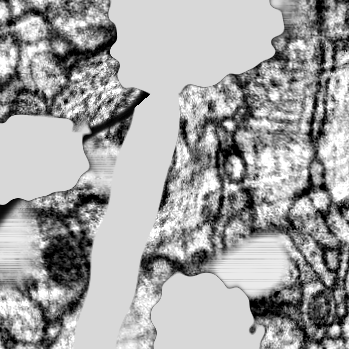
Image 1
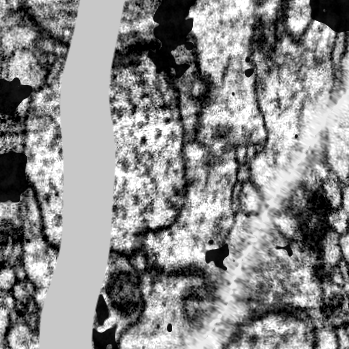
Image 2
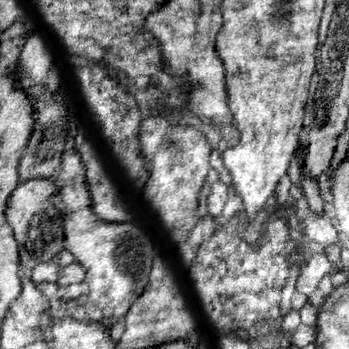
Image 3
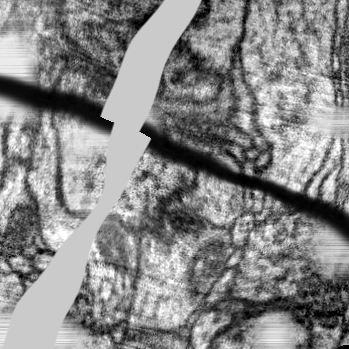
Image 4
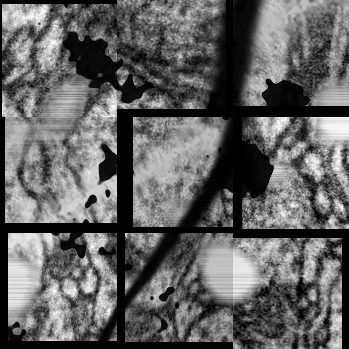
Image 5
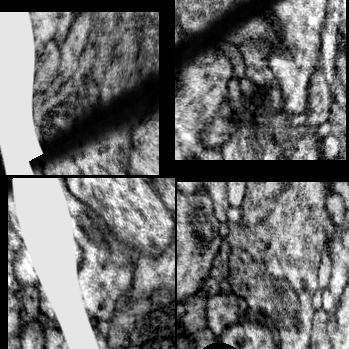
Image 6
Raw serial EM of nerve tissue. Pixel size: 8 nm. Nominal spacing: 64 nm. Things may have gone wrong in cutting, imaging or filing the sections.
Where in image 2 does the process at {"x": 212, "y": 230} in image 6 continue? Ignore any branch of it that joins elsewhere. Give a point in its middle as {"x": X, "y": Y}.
{"x": 175, "y": 306}

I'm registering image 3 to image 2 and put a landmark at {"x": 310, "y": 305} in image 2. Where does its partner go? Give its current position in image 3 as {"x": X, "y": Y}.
{"x": 260, "y": 324}

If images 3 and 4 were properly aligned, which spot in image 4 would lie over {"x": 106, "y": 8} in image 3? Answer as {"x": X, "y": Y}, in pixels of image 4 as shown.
{"x": 99, "y": 6}

